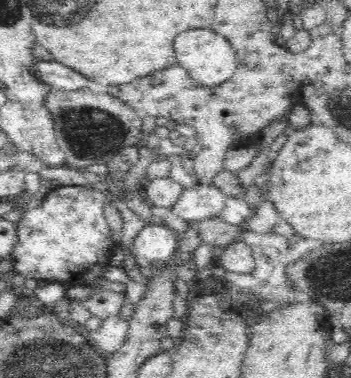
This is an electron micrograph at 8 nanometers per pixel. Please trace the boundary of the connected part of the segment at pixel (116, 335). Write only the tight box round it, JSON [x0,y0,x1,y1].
[85,315,128,357]

